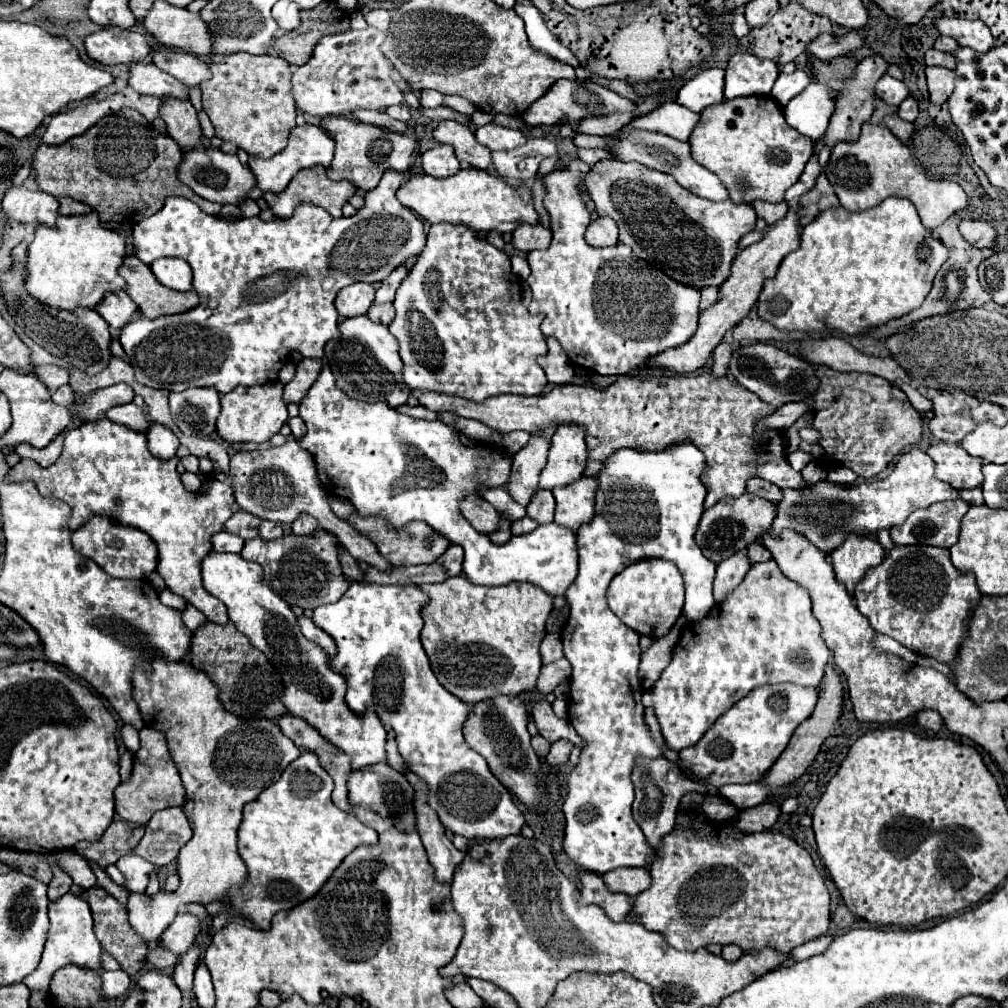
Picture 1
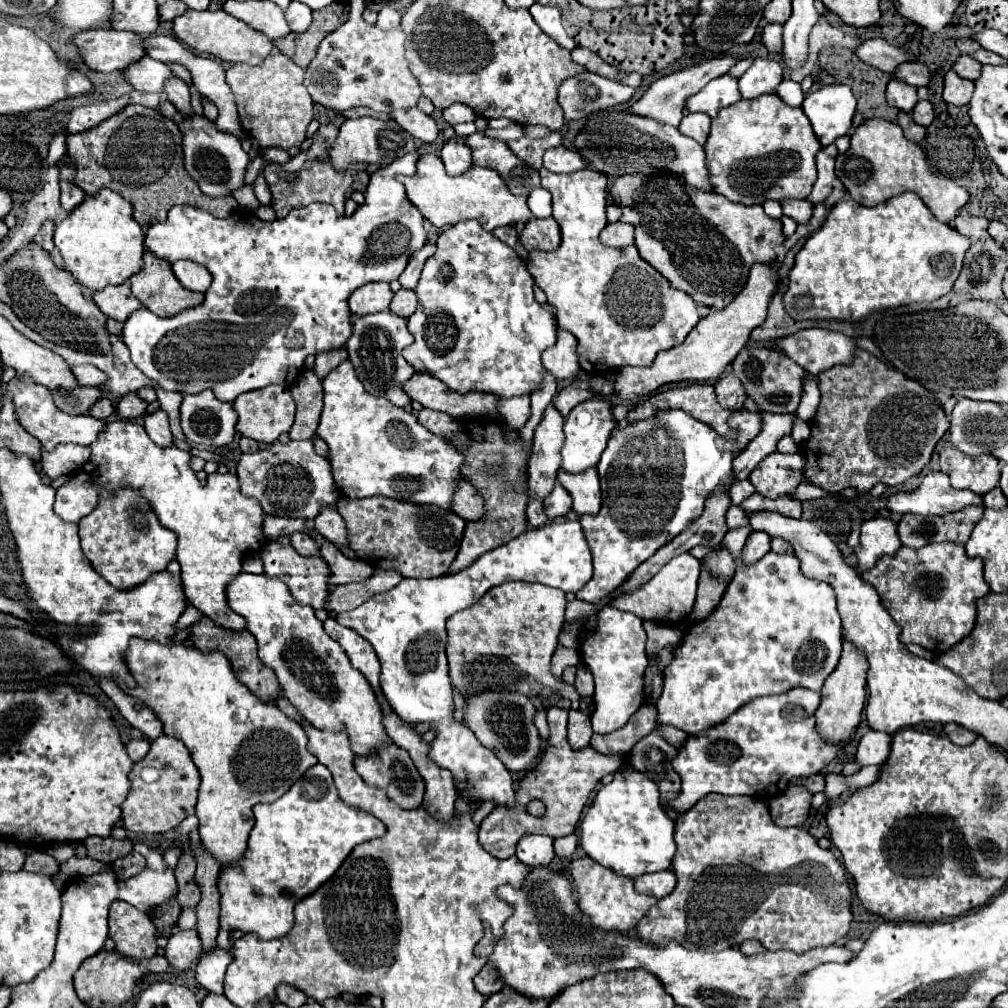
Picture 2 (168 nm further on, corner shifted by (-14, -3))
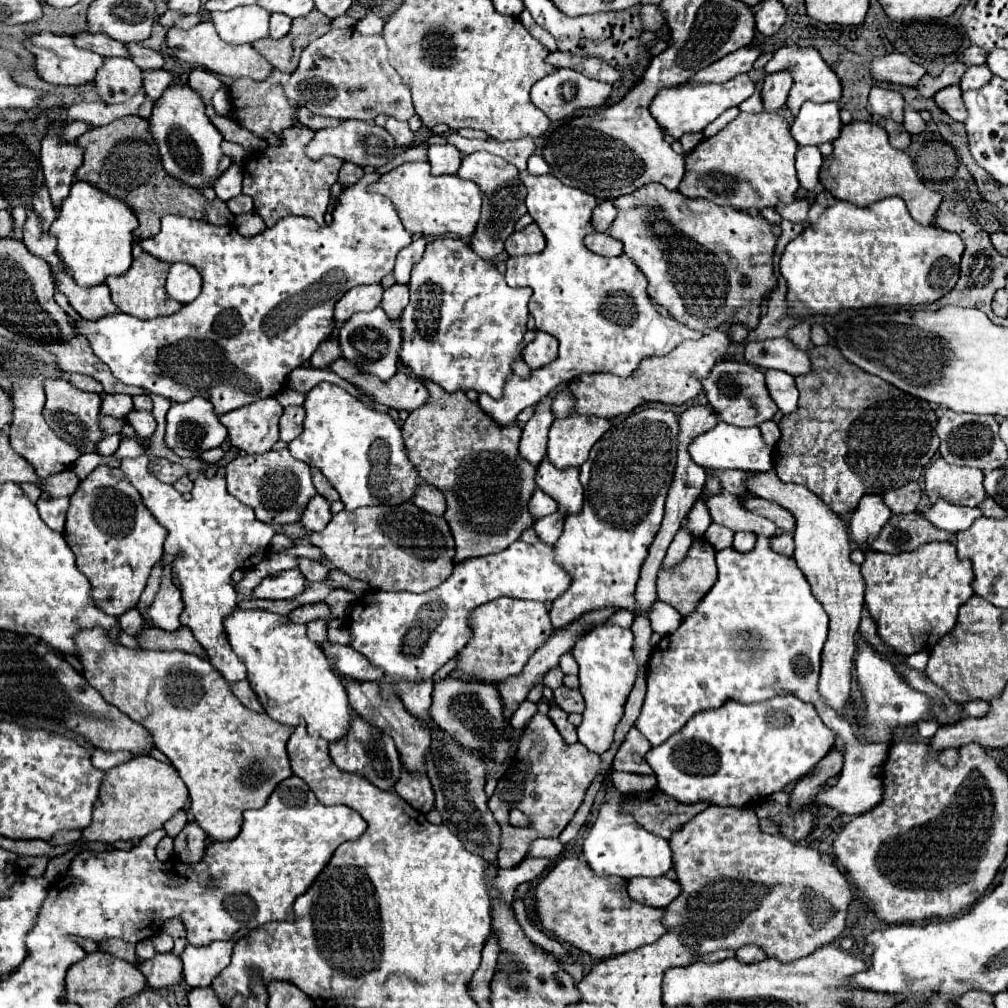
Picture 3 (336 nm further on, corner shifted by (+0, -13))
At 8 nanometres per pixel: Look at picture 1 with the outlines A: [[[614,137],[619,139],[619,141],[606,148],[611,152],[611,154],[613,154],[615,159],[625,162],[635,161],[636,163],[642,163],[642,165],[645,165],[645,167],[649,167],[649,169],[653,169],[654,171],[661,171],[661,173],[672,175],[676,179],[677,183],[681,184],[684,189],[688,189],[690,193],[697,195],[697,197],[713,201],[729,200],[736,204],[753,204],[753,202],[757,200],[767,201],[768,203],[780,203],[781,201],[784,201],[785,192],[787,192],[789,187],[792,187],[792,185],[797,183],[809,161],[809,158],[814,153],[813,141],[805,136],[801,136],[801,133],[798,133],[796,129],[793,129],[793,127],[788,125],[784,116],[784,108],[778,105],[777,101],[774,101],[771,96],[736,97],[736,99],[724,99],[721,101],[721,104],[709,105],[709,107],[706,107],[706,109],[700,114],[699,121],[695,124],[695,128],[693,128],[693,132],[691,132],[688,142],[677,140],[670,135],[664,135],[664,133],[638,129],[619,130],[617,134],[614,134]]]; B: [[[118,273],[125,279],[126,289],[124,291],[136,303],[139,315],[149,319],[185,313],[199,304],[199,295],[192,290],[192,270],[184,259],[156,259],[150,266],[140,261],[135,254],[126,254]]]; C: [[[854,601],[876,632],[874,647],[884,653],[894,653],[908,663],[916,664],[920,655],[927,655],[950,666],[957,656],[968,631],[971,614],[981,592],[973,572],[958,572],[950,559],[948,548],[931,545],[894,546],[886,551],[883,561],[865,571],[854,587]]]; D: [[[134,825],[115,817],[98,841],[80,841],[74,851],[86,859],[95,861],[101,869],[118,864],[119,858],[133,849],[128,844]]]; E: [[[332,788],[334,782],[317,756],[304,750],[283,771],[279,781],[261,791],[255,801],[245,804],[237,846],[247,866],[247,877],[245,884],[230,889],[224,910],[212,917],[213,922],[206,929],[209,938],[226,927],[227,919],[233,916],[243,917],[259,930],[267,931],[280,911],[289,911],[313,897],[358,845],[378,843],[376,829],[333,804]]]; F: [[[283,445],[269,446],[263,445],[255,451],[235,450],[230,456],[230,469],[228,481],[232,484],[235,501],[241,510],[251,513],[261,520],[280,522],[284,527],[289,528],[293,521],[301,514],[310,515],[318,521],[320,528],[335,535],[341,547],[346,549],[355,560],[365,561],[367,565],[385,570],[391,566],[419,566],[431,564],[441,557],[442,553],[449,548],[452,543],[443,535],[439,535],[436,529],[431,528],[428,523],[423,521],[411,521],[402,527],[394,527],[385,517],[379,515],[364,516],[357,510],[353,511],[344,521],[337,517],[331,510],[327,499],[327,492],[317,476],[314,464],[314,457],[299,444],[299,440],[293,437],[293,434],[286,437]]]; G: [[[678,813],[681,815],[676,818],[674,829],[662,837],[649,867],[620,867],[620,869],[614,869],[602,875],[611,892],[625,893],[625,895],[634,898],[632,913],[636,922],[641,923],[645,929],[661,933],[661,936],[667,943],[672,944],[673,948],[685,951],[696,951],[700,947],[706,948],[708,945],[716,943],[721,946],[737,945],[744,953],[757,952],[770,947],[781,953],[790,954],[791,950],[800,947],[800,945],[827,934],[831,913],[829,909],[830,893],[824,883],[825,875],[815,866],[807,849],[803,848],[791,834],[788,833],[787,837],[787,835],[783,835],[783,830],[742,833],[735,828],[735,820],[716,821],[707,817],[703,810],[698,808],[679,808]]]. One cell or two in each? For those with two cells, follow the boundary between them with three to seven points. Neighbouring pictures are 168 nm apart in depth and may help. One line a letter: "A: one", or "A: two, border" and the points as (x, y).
A: two, border (688, 141), (692, 158), (718, 178), (726, 190), (728, 199)
B: two, border (151, 266), (152, 274), (166, 286), (181, 291), (191, 290)
C: two, border (876, 634), (881, 633), (891, 636), (919, 655)
D: one
E: one
F: two, border (344, 520), (352, 528), (366, 536), (376, 550), (391, 565)
G: two, border (649, 867), (651, 877), (649, 886), (633, 897)

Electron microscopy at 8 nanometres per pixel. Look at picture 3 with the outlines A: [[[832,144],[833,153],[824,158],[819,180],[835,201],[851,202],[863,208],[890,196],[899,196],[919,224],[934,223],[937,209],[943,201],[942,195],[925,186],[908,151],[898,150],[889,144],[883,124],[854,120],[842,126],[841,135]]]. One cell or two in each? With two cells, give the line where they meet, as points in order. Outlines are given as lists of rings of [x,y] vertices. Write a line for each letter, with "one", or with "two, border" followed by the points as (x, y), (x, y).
A: one

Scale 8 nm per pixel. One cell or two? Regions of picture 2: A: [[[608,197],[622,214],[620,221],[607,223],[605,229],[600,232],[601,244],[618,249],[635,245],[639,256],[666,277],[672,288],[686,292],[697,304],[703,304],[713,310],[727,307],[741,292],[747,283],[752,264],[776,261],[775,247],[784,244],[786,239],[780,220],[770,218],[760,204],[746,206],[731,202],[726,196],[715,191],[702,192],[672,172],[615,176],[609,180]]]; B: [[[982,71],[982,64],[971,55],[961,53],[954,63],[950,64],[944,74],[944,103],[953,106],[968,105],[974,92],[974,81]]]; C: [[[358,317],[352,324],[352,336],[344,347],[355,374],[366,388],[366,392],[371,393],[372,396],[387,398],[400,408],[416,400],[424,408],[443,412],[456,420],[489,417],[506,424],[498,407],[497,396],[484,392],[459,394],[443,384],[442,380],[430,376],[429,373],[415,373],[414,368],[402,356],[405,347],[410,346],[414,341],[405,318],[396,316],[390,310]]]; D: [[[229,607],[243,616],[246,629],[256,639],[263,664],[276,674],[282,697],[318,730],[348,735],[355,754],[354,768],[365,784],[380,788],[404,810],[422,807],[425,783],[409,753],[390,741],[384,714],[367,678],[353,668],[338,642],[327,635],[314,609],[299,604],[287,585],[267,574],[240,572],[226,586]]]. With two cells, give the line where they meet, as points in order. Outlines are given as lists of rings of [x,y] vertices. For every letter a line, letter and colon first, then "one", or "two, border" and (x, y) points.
A: two, border (619, 221), (628, 222), (633, 228), (634, 244)
B: two, border (950, 68), (962, 77), (973, 81)
C: two, border (415, 373), (402, 386), (402, 389), (412, 399)
D: two, border (390, 742), (372, 754), (355, 757)

